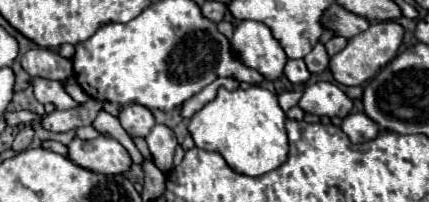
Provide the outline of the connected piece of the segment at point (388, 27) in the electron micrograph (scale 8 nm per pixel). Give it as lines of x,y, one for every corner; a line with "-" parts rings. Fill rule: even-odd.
381,21
381,23
373,23
367,31
349,39
347,47
331,59
329,69
335,77
335,81
343,83
343,85
361,85
361,83
369,81
383,65
387,65
397,55
399,45
403,41
403,33
405,33
405,29
397,21

